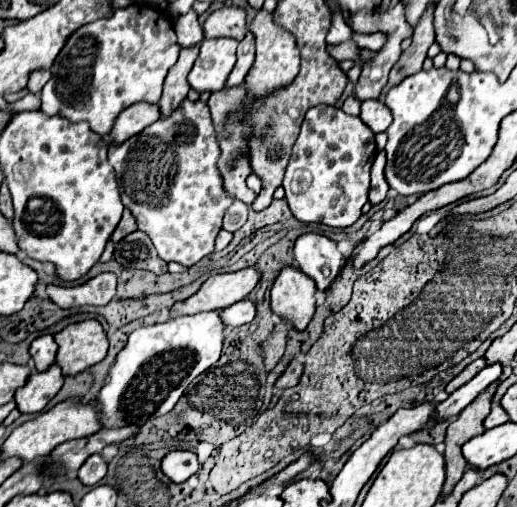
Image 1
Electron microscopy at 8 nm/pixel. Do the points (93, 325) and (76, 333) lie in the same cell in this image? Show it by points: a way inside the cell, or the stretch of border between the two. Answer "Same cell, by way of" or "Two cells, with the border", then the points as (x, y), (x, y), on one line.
Same cell, by way of (84, 332)

